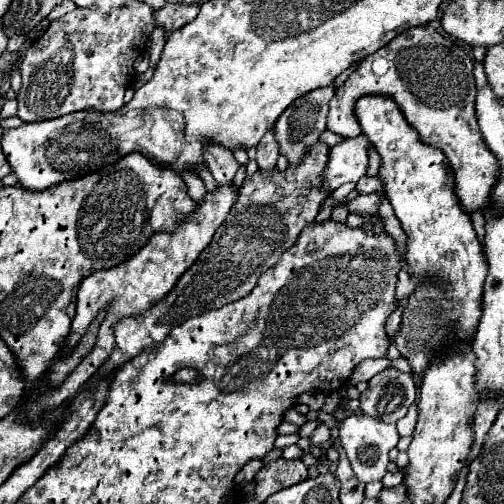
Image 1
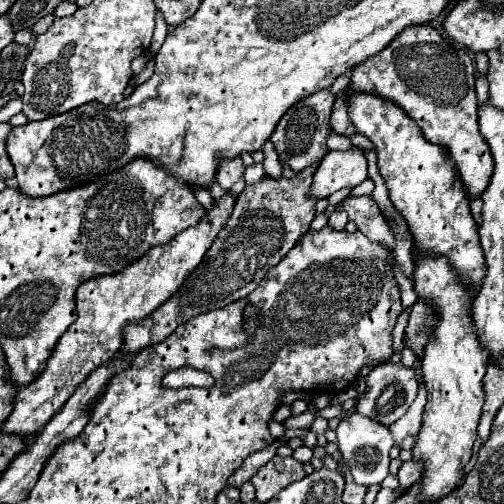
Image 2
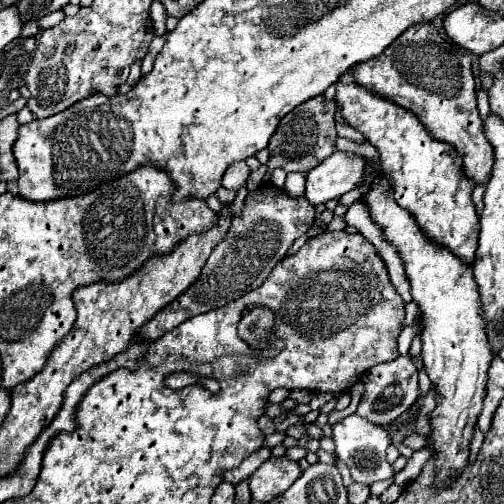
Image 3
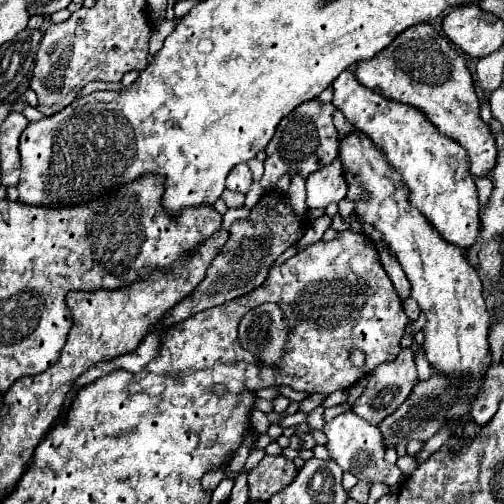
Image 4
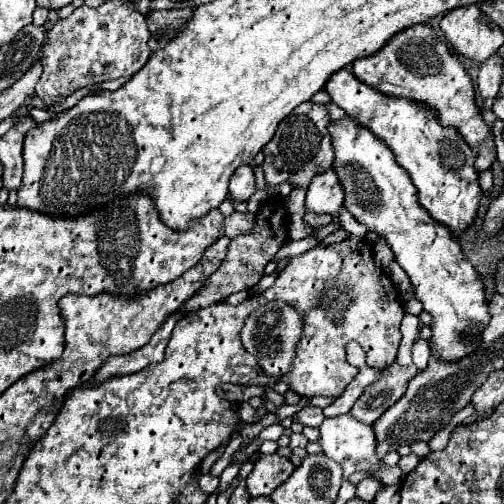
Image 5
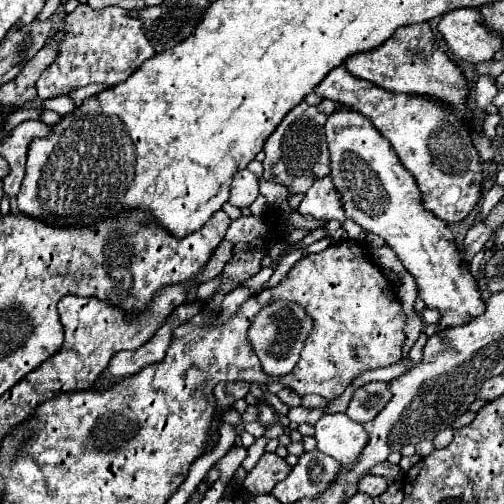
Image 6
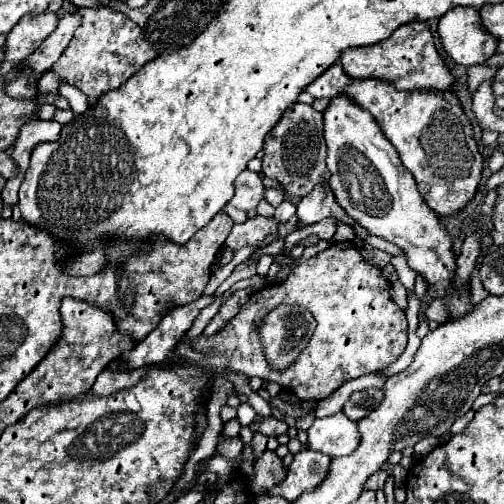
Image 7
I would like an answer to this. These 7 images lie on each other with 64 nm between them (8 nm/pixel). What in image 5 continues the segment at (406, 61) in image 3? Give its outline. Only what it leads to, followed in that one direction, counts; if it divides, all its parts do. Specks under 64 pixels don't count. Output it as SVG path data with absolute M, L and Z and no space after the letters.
M418 24L398 32L382 50L356 60L352 64L352 72L360 82L376 88L378 92L384 92L386 96L408 98L436 110L440 124L444 128L456 128L472 148L476 156L476 172L492 168L496 160L496 144L492 140L490 128L480 116L480 108L476 106L474 88L470 86L472 80L460 58L448 48L444 40L436 36L430 24Z

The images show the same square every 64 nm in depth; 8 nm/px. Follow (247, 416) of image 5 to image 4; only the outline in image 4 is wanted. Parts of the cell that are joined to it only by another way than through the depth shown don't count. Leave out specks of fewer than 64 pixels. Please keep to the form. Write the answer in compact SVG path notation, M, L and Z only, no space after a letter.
M253 409L250 414L251 426L257 430L259 434L266 434L271 423L269 422L267 415L258 409Z

